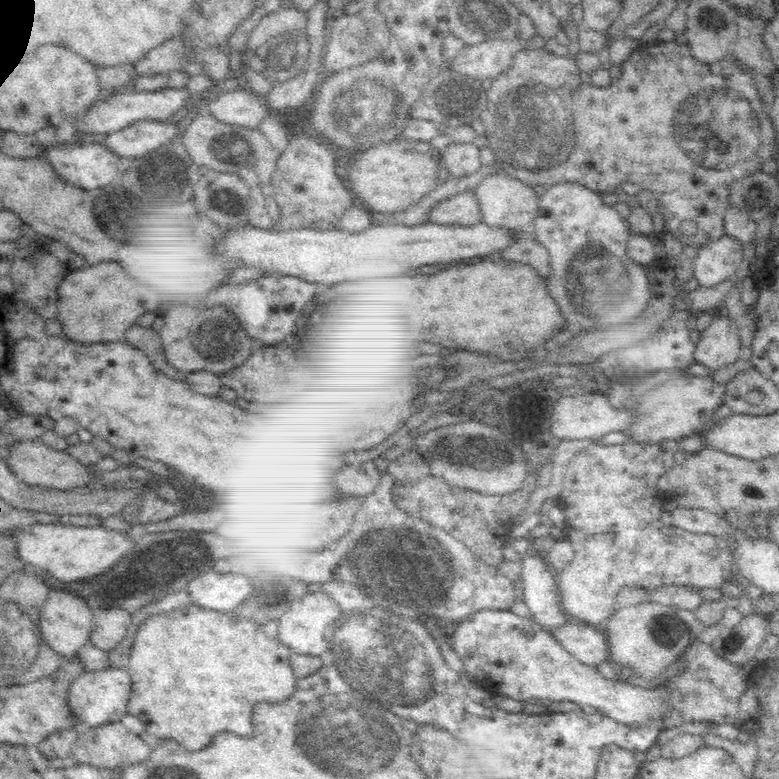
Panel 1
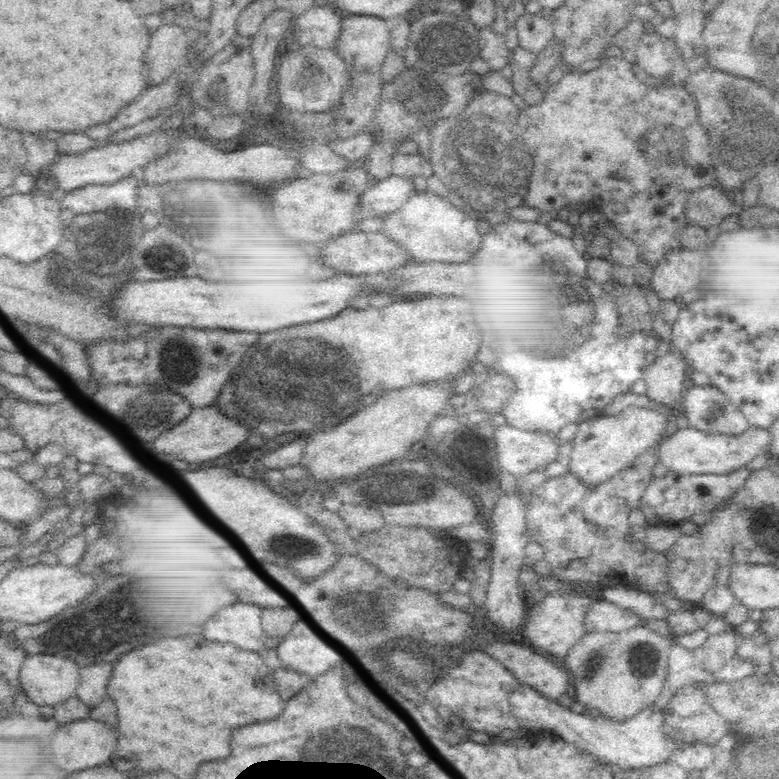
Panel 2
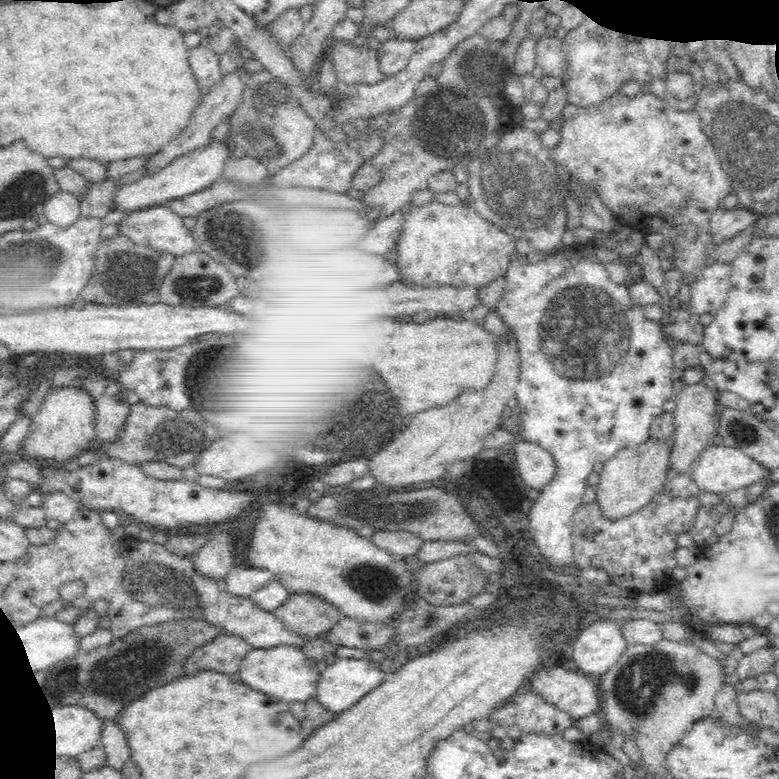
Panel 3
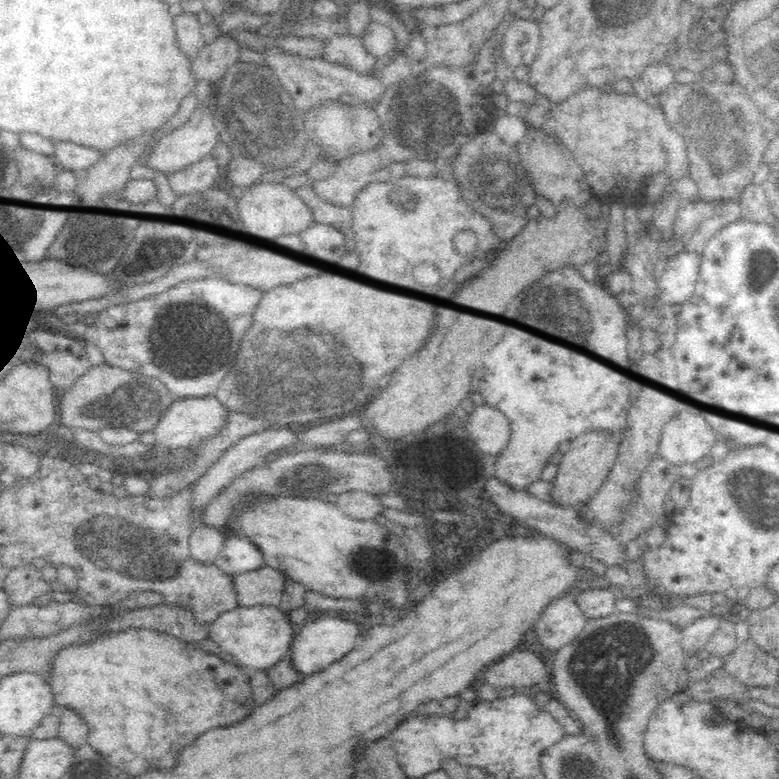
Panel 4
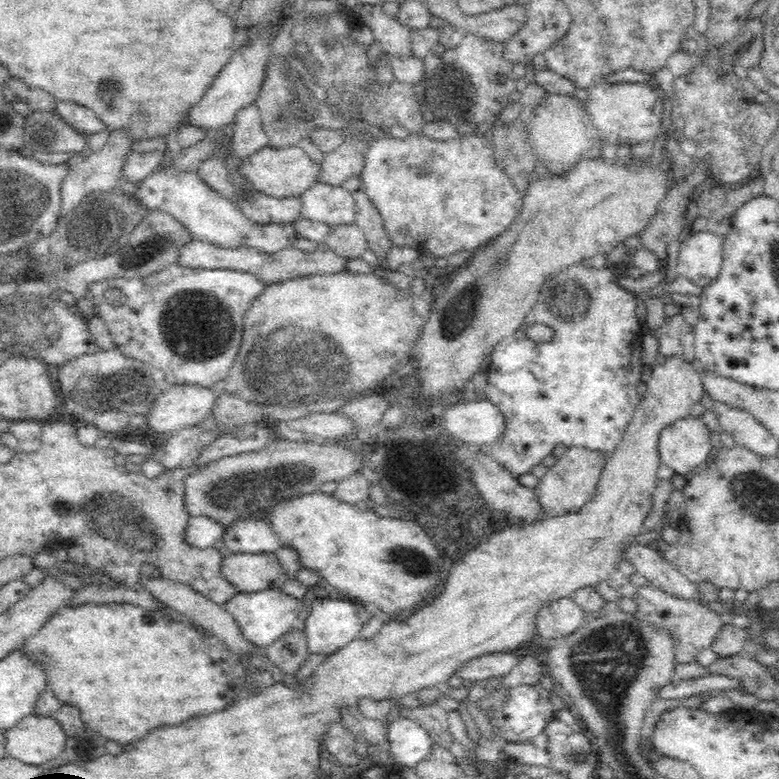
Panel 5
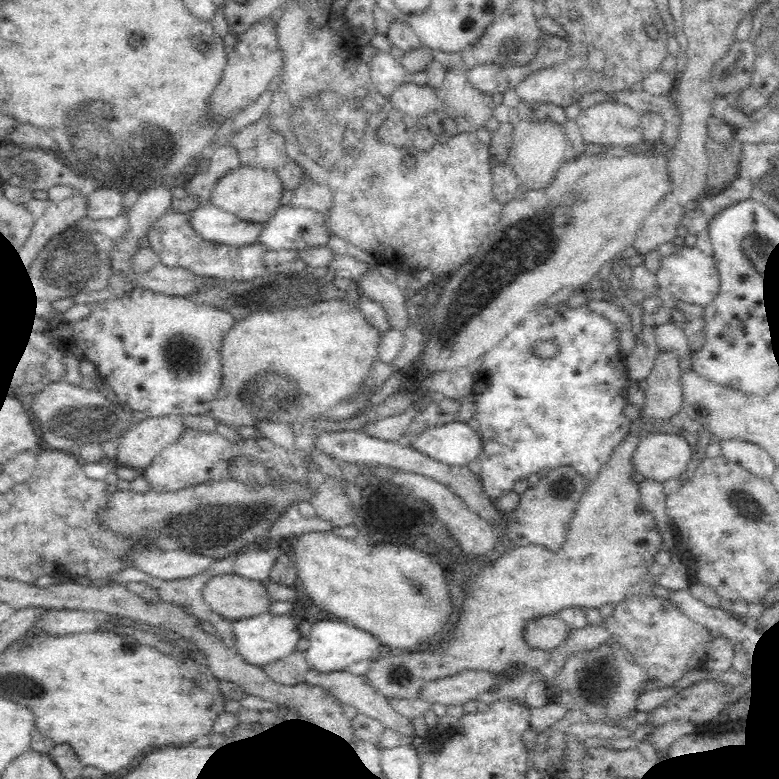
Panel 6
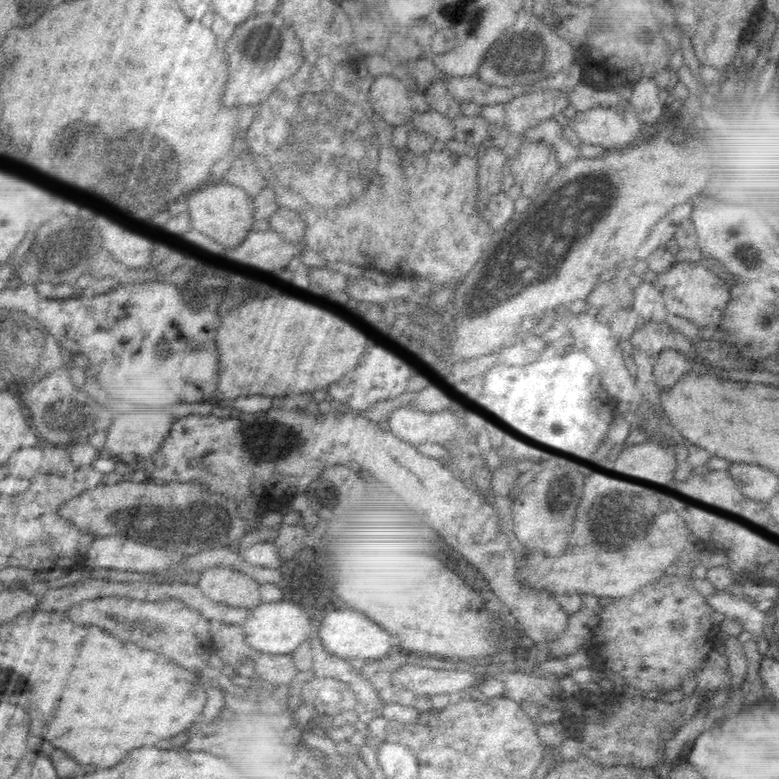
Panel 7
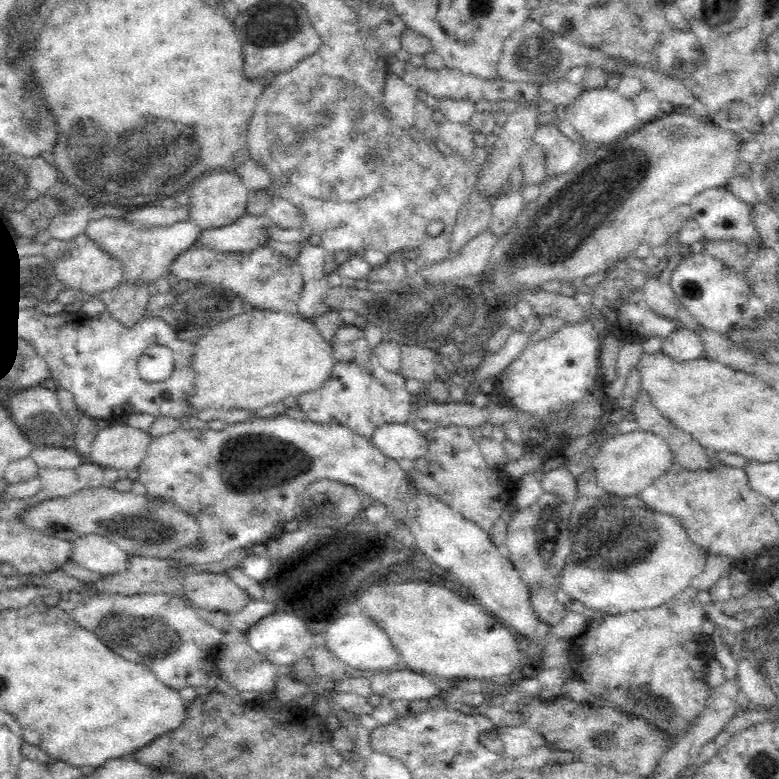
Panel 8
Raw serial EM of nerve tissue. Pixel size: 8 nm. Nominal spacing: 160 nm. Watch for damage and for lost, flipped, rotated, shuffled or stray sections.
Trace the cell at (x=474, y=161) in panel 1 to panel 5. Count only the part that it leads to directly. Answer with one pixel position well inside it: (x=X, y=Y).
(x=334, y=206)

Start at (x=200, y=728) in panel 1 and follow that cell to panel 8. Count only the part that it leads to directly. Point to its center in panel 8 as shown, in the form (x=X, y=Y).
(x=81, y=703)

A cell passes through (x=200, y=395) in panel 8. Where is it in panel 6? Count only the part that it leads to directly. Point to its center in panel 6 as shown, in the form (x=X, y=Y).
(x=292, y=365)

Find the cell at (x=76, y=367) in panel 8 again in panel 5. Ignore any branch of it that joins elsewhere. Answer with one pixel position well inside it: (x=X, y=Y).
(x=190, y=322)

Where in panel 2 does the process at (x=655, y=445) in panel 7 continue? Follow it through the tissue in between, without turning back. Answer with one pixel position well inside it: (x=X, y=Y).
(x=688, y=451)

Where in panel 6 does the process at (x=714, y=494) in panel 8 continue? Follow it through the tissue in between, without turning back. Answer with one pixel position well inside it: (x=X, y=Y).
(x=738, y=535)

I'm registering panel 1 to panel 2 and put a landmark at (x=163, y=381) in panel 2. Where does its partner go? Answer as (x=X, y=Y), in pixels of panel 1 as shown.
(x=215, y=323)

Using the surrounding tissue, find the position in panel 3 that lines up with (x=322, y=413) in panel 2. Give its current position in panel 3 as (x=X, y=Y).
(x=364, y=431)

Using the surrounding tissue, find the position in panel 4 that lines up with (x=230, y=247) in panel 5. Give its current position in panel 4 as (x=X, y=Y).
(x=219, y=257)

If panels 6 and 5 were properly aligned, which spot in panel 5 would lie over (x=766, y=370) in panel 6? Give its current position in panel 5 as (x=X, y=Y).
(x=778, y=360)

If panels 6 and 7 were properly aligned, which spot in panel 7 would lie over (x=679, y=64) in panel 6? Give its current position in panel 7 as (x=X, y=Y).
(x=677, y=69)

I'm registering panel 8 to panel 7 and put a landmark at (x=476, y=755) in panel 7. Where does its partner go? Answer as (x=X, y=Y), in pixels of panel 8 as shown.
(x=473, y=762)

